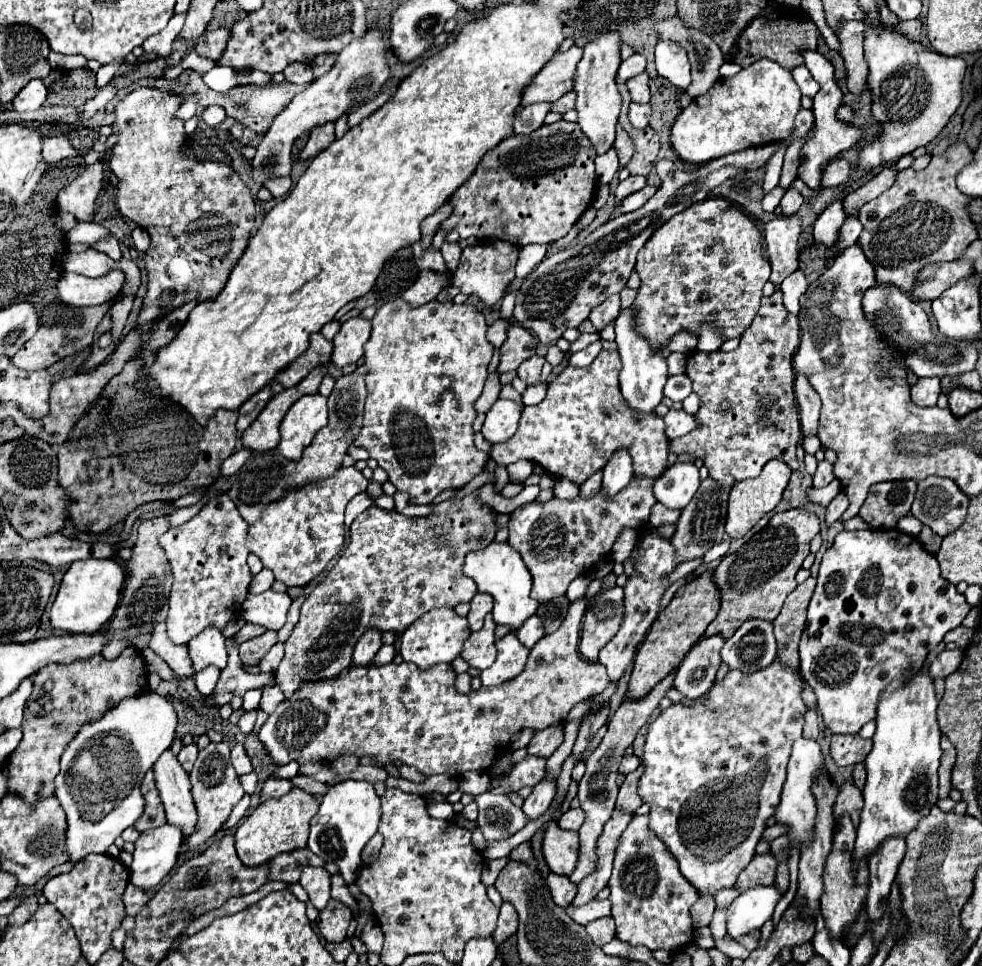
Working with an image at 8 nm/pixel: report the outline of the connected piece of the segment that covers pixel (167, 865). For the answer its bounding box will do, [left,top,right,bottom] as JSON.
[131,823,183,891]

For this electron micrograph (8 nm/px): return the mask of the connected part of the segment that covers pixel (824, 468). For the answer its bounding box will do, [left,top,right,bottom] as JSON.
[813,461,835,487]

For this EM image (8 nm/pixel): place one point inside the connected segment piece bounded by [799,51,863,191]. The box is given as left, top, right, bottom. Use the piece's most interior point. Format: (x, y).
(831, 137)

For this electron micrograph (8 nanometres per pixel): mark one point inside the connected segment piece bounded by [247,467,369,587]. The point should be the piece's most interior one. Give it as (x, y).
(296, 537)

